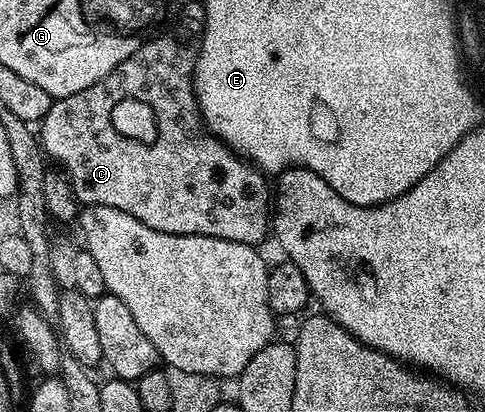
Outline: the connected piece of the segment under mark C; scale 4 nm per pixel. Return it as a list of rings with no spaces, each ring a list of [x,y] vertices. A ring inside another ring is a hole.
[[[197,18],[187,20],[177,35],[154,34],[138,51],[131,53],[123,65],[115,65],[115,69],[111,69],[107,77],[95,81],[95,85],[87,85],[87,89],[71,93],[71,97],[54,99],[47,117],[39,124],[40,142],[45,155],[58,163],[54,164],[73,184],[78,204],[119,209],[159,233],[210,235],[257,247],[271,235],[271,187],[265,184],[266,176],[218,138],[202,118],[194,90],[198,40],[202,32],[202,20]],[[124,103],[149,107],[153,119],[149,115],[142,119],[117,119],[117,110]],[[152,131],[157,134],[161,147],[152,147],[145,140]]]

